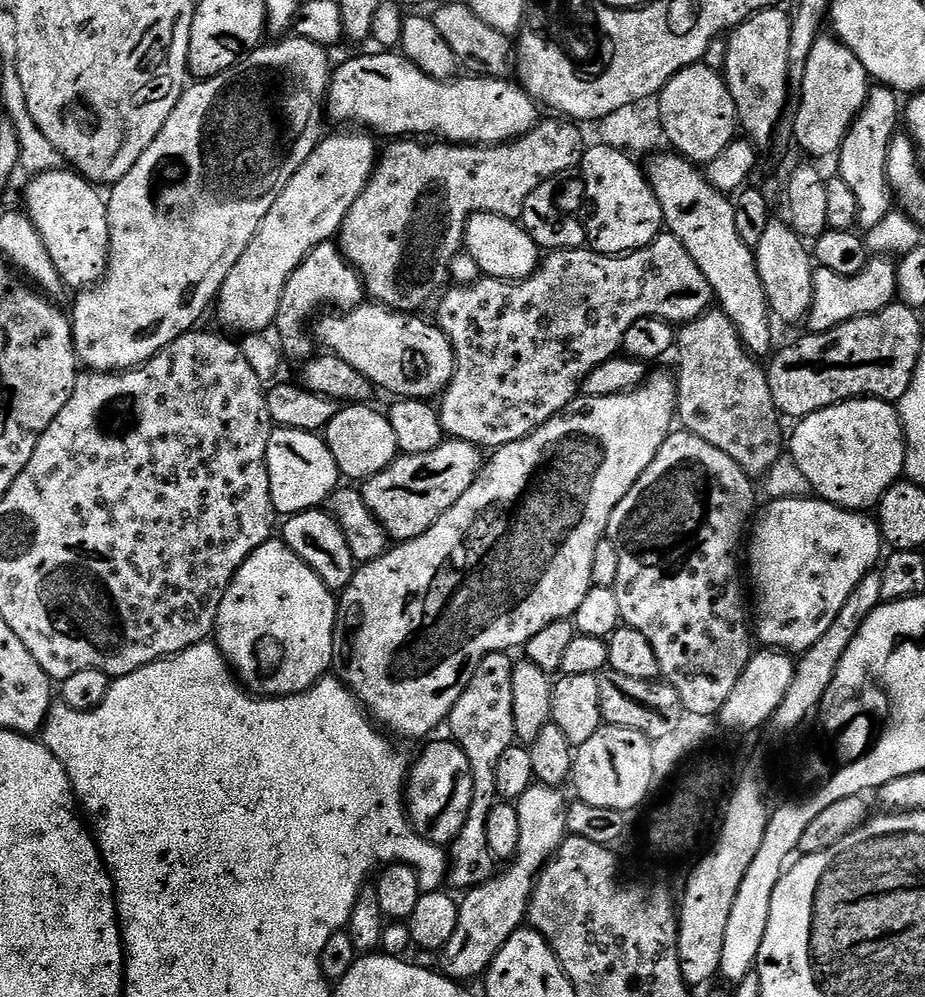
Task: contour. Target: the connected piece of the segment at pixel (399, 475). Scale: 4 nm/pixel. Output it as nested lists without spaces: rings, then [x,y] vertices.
[[[451,438],[426,454],[397,455],[396,461],[386,466],[386,470],[363,481],[366,506],[370,506],[374,518],[382,522],[393,541],[418,538],[426,534],[426,530],[430,530],[430,526],[434,526],[434,522],[438,522],[438,518],[442,518],[442,514],[446,514],[462,494],[466,494],[466,490],[470,490],[480,476],[480,456],[481,449],[476,445]]]

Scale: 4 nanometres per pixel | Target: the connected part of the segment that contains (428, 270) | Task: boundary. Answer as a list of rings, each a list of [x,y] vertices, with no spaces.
[[[548,118],[541,119],[540,123],[525,133],[524,136],[519,136],[516,140],[510,140],[507,144],[465,146],[447,142],[421,142],[416,138],[400,138],[395,142],[389,143],[392,145],[385,152],[383,149],[382,155],[377,159],[376,169],[372,171],[372,177],[368,180],[368,185],[364,187],[362,194],[358,194],[354,206],[350,206],[350,210],[346,214],[346,218],[342,222],[338,233],[338,247],[343,252],[345,258],[351,262],[353,268],[359,272],[360,279],[364,282],[367,295],[372,295],[369,297],[375,303],[384,304],[394,312],[419,313],[421,310],[424,310],[420,308],[426,307],[428,303],[431,305],[445,291],[446,285],[449,283],[449,281],[447,282],[448,267],[451,266],[452,259],[459,252],[461,255],[462,249],[464,248],[464,228],[468,225],[468,220],[471,216],[479,212],[493,212],[499,216],[505,216],[508,220],[519,221],[520,215],[522,214],[522,206],[526,206],[526,198],[534,190],[538,190],[538,186],[542,186],[542,182],[579,169],[585,149],[581,125],[567,118],[552,119],[556,120],[548,120]]]

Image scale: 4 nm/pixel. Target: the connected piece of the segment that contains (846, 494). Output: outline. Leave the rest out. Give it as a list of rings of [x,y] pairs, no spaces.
[[[875,398],[843,400],[840,404],[835,404],[829,408],[823,408],[814,414],[803,417],[803,419],[801,419],[797,424],[800,425],[793,430],[792,436],[790,432],[790,455],[794,458],[794,462],[798,462],[798,467],[802,469],[802,474],[806,474],[806,482],[810,482],[813,493],[815,493],[819,499],[825,500],[828,504],[836,504],[839,508],[846,508],[850,512],[864,512],[865,510],[875,509],[877,505],[879,505],[880,500],[886,494],[886,490],[890,490],[890,486],[897,483],[897,481],[905,475],[904,428],[900,425],[899,411],[897,411],[897,409],[887,400],[878,400]]]

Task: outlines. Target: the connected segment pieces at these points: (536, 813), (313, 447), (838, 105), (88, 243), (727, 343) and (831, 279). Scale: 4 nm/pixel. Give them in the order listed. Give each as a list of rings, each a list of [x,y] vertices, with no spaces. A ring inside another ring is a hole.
[[[533,783],[532,787],[515,801],[518,810],[518,850],[508,868],[480,884],[469,888],[459,901],[458,927],[450,942],[442,950],[444,956],[443,975],[457,981],[483,977],[494,962],[498,950],[506,946],[509,938],[525,923],[528,905],[532,902],[532,890],[544,864],[560,849],[560,843],[568,835],[566,814],[568,804],[559,787]]]
[[[273,427],[270,446],[266,446],[266,466],[270,474],[270,498],[281,517],[297,516],[311,508],[319,508],[327,501],[328,495],[341,483],[340,467],[336,465],[334,454],[328,448],[323,435],[306,430]]]
[[[821,34],[814,42],[814,50],[810,50],[810,58],[806,58],[806,74],[802,78],[802,86],[798,90],[800,105],[794,115],[794,140],[804,152],[812,156],[835,157],[840,151],[842,142],[848,137],[852,123],[868,97],[870,77],[867,70],[858,62],[854,50],[850,50],[835,35]]]
[[[67,167],[50,169],[48,172],[33,175],[28,181],[28,217],[34,222],[38,234],[42,234],[42,242],[46,242],[46,250],[50,250],[50,258],[58,274],[69,289],[87,290],[104,279],[108,269],[108,251],[110,250],[110,222],[108,206],[103,195],[99,196],[97,185],[84,179],[79,172]]]
[[[709,310],[696,320],[683,325],[678,332],[678,353],[680,352],[680,373],[675,373],[676,406],[678,420],[687,431],[694,433],[702,442],[718,446],[722,454],[730,454],[746,475],[762,478],[778,462],[785,451],[786,436],[780,433],[782,417],[776,411],[776,403],[770,394],[767,371],[761,361],[745,348],[738,330],[722,311]]]
[[[880,254],[869,259],[868,265],[858,274],[843,276],[834,274],[834,270],[817,267],[812,273],[814,278],[814,298],[812,309],[806,317],[807,331],[828,332],[840,324],[850,322],[859,316],[872,316],[888,308],[897,299],[896,295],[897,261],[891,255]]]

